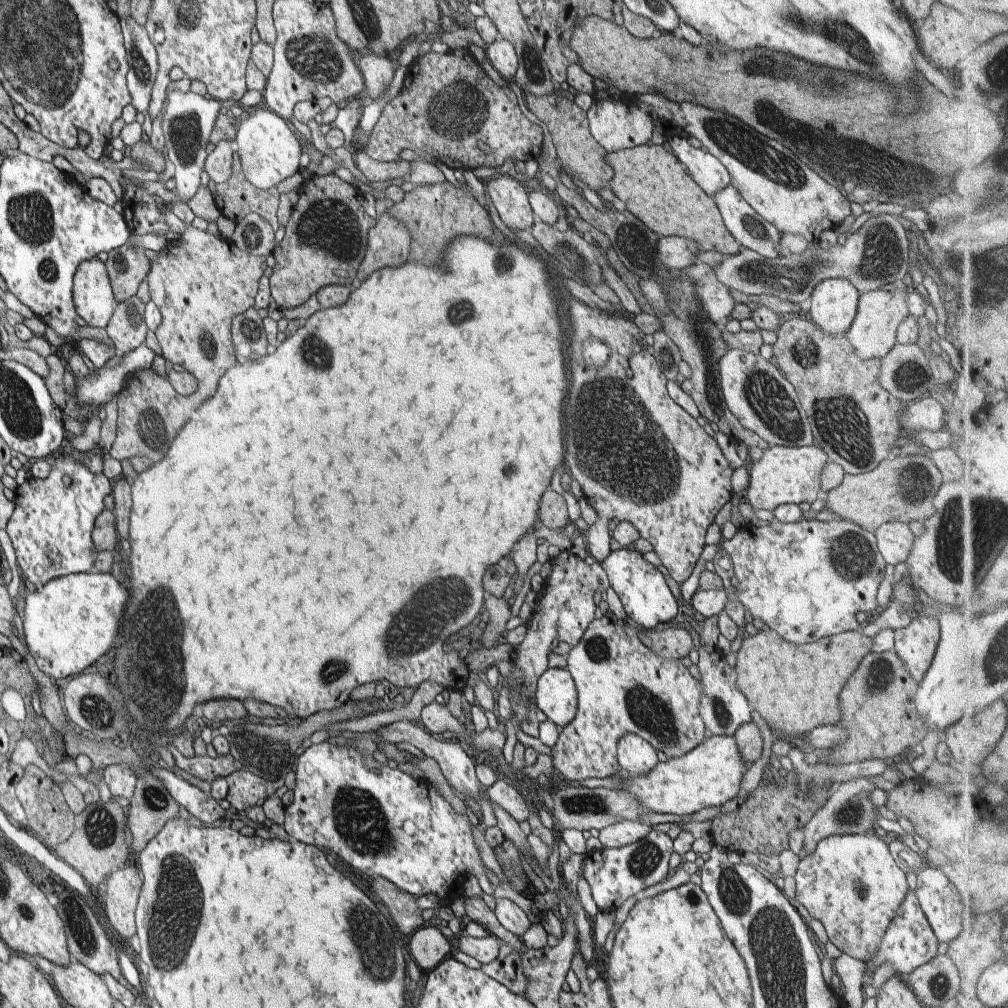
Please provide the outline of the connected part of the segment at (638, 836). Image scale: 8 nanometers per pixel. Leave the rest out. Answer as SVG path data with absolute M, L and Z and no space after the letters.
M622 821L603 828L599 840L603 848L617 849L642 840L651 830L651 826L640 821Z

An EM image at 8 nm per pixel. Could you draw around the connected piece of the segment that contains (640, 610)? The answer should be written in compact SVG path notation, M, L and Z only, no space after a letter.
M628 548L611 551L606 560L601 562L601 567L605 572L605 583L616 591L628 616L636 624L649 630L656 628L658 624L672 622L678 614L678 602L662 572L642 555L639 551Z

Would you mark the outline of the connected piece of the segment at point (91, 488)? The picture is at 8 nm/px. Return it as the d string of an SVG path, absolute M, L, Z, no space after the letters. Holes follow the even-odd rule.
M65 453L52 466L46 478L32 476L25 488L14 492L12 497L15 511L5 528L22 574L36 589L55 578L92 570L99 553L92 531L96 518L104 510L104 498L113 492L112 484L105 475L94 474L88 467ZM64 476L70 477L70 484L64 484Z

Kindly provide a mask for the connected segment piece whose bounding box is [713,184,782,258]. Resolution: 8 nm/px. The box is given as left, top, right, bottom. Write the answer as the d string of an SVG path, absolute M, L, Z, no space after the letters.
M729 184L715 192L713 199L726 228L742 248L753 250L764 258L766 250L778 248L782 233L773 224L766 222L734 186Z

